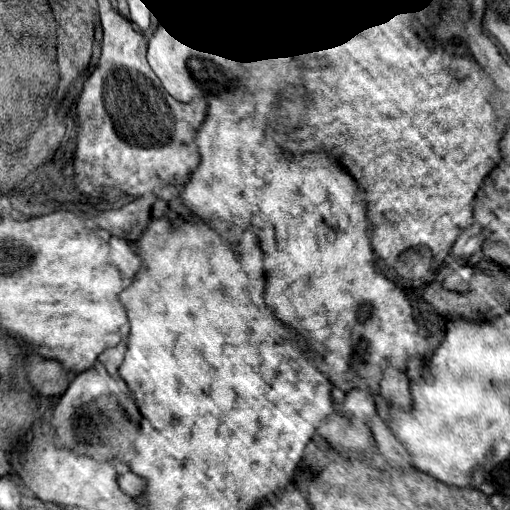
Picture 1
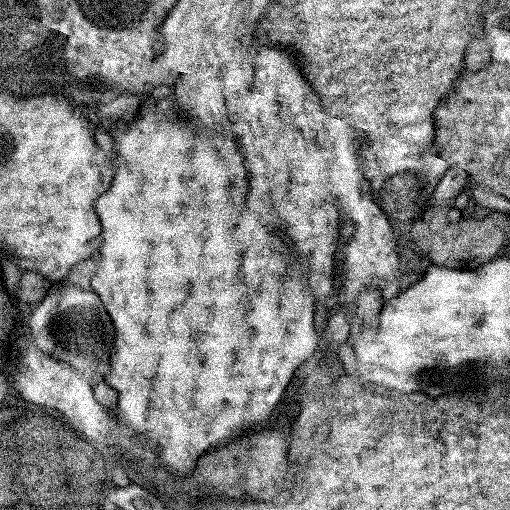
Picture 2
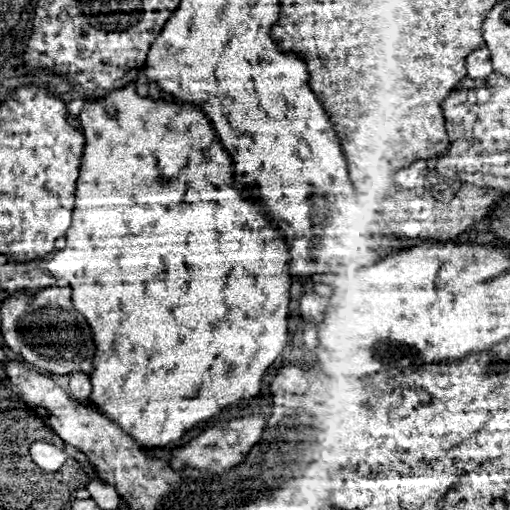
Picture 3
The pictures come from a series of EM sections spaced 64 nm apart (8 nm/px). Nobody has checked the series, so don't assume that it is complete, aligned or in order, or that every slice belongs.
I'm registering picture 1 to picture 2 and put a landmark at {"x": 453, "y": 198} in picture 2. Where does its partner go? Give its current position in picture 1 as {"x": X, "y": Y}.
{"x": 465, "y": 259}

